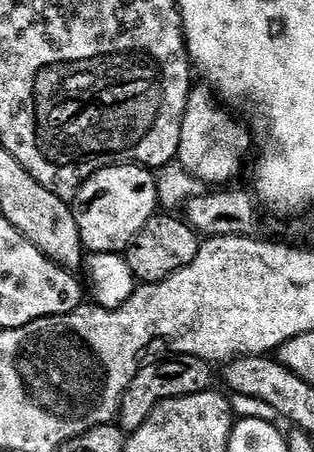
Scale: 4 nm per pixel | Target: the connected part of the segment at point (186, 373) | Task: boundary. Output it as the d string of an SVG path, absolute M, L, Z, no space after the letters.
M175 354L174 359L166 359L163 363L150 363L139 366L134 379L128 385L128 389L122 398L122 404L118 410L117 426L129 433L140 429L148 421L148 417L158 406L169 399L188 397L196 393L204 393L215 386L215 368L208 362L195 355Z

